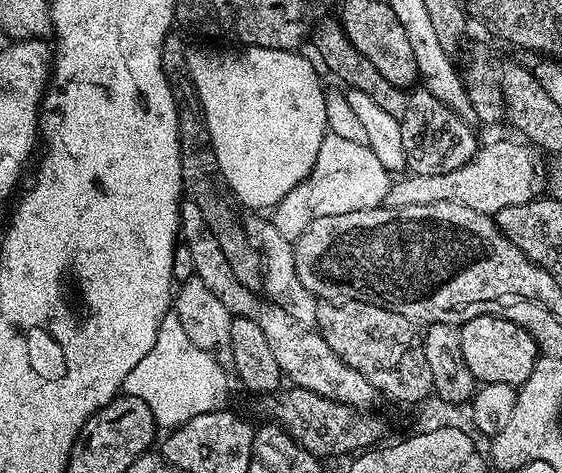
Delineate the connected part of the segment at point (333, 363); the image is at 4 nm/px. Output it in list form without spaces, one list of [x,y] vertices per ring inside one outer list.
[[[184,199],[180,203],[179,234],[181,243],[189,246],[196,277],[202,284],[209,286],[209,290],[213,290],[213,294],[217,294],[221,306],[225,306],[225,310],[229,310],[232,316],[244,316],[253,322],[257,322],[257,326],[261,326],[262,332],[265,333],[265,339],[269,342],[269,350],[273,350],[273,358],[277,358],[277,366],[280,373],[286,379],[288,376],[291,379],[290,383],[294,387],[313,390],[313,394],[321,394],[321,398],[336,400],[350,408],[371,410],[376,407],[374,404],[375,399],[377,399],[377,393],[373,385],[361,373],[353,370],[353,366],[349,366],[344,360],[337,358],[337,354],[333,354],[329,342],[325,342],[325,338],[321,333],[312,328],[301,326],[301,322],[295,321],[290,314],[285,314],[285,310],[281,310],[281,306],[271,303],[270,300],[260,295],[258,291],[241,286],[241,282],[237,282],[228,260],[225,259],[225,253],[221,251],[221,245],[217,242],[217,237],[213,235],[213,230],[209,230],[209,222],[205,222],[204,216],[201,215],[201,209],[197,207],[197,202]]]

